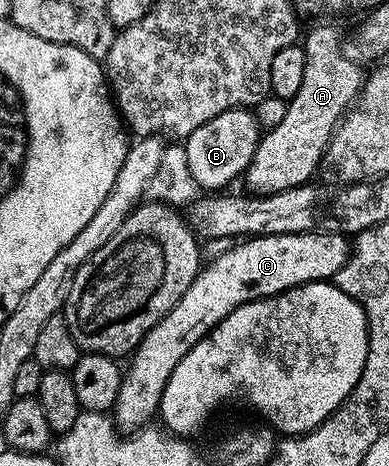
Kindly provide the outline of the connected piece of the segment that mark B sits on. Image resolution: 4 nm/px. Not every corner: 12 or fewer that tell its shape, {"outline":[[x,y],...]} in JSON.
{"outline":[[237,105],[184,140],[199,188],[226,189],[250,166],[260,124]]}

